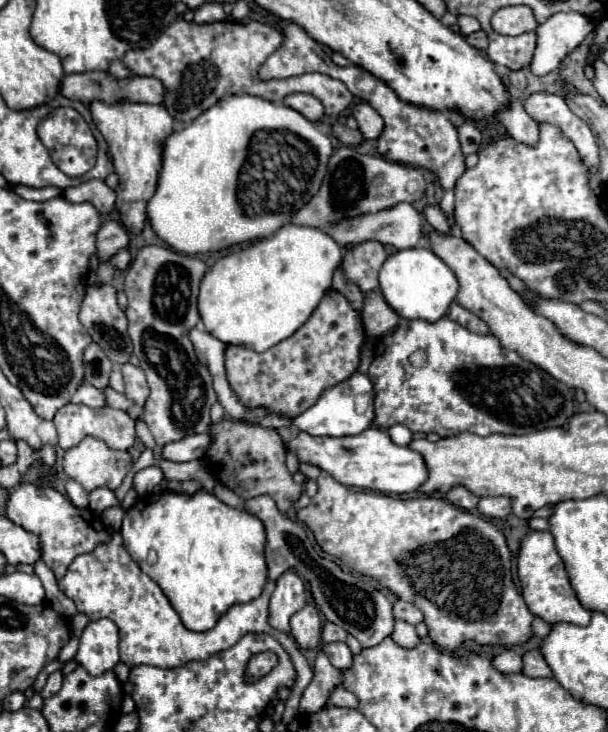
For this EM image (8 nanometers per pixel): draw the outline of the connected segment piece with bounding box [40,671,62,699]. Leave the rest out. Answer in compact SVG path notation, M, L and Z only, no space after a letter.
M54 671L54 673L48 677L48 681L46 681L46 685L44 685L44 689L42 689L40 695L46 699L46 697L58 693L60 687L62 687L62 671Z

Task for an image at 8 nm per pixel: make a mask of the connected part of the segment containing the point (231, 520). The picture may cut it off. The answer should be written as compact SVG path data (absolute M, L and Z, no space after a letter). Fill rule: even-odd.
M202 489L194 495L164 491L140 497L134 507L142 509L128 509L124 515L120 529L124 547L130 551L140 569L160 585L190 631L210 631L232 605L248 603L262 593L268 579L268 567L264 561L266 533L256 515L250 515L246 509L228 507L216 495Z

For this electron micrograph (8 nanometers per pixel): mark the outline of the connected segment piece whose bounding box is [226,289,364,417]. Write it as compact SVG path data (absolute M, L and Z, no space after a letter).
M330 289L310 319L288 339L264 353L250 351L240 345L228 345L226 371L234 393L248 407L268 407L270 411L290 417L310 409L322 391L348 379L360 365L360 349L364 345L364 325L350 307L348 299Z

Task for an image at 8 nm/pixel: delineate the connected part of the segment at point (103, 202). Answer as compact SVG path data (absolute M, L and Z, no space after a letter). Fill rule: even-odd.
M90 179L86 183L80 183L78 187L68 187L62 191L62 197L70 203L92 203L100 213L114 211L116 191L112 191L102 179Z

